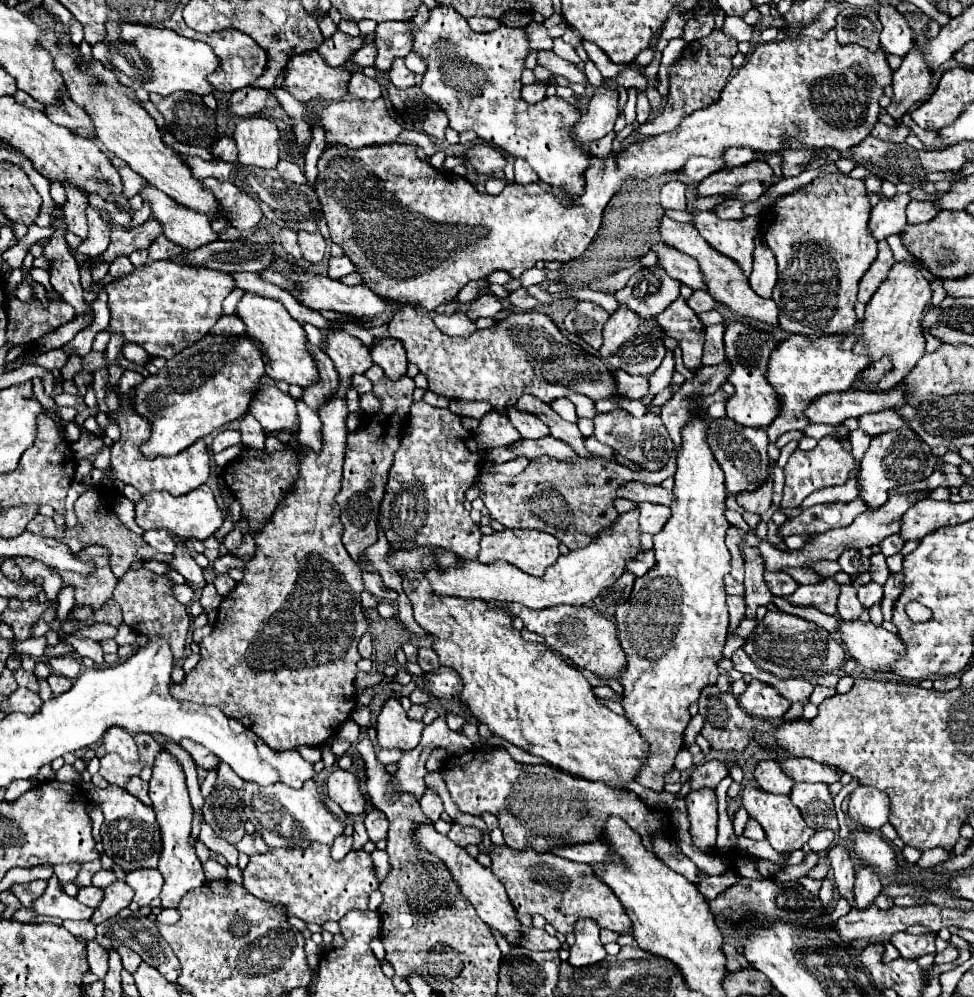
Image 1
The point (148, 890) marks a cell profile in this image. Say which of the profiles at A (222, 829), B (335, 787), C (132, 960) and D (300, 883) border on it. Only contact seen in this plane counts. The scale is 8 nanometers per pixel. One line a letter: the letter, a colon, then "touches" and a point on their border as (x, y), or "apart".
A: apart
B: apart
C: apart
D: apart

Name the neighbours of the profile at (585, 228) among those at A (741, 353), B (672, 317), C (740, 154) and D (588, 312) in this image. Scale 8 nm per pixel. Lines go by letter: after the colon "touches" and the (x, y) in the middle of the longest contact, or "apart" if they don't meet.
A: apart
B: apart
C: touches (739, 146)
D: apart

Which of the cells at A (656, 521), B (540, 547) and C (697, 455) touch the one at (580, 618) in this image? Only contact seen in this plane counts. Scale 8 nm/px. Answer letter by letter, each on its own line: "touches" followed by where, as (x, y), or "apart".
A: apart
B: apart
C: touches (620, 646)

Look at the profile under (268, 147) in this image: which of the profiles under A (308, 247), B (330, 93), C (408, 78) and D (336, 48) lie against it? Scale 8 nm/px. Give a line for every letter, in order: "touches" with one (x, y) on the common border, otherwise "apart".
A: apart
B: apart
C: apart
D: apart

